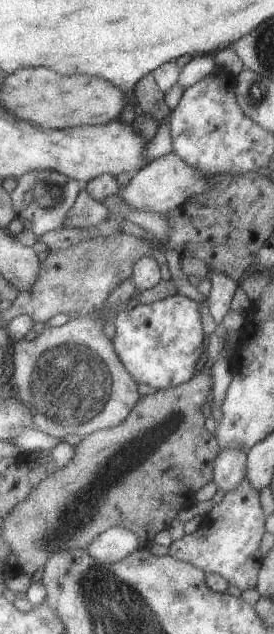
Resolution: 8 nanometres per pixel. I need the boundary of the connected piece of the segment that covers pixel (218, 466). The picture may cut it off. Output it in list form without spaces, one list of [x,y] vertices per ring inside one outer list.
[[[239,446],[223,448],[213,462],[212,480],[217,489],[228,492],[245,478],[247,451]]]

